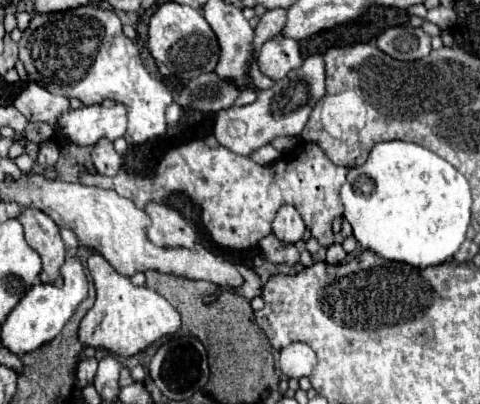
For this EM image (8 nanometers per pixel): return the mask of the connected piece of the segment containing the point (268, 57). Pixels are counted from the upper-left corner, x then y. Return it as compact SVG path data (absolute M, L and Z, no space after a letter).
M280 34L274 36L272 40L268 40L260 48L256 60L258 60L260 72L270 76L272 80L280 80L290 70L300 68L300 64L302 64L298 42L290 40L290 38L282 38Z

